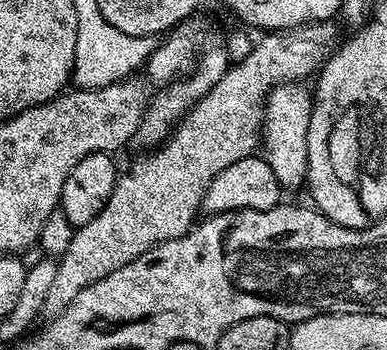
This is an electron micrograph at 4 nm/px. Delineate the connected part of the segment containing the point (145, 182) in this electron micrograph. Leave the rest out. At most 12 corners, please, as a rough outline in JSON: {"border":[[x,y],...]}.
{"border":[[270,31],[118,178],[57,258],[45,312],[183,237],[259,152],[266,98],[335,52]]}

